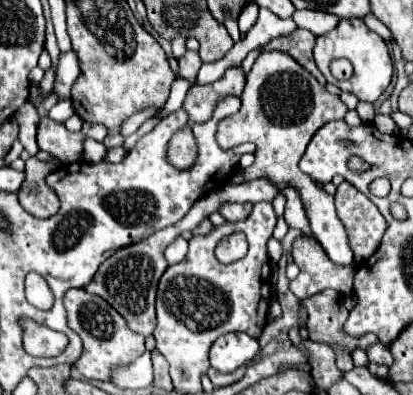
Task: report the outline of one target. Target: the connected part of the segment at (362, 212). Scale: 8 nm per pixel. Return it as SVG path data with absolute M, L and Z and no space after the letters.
M343 181L335 193L335 209L347 231L355 261L361 263L369 259L387 231L387 221L383 219L377 205L357 187Z

